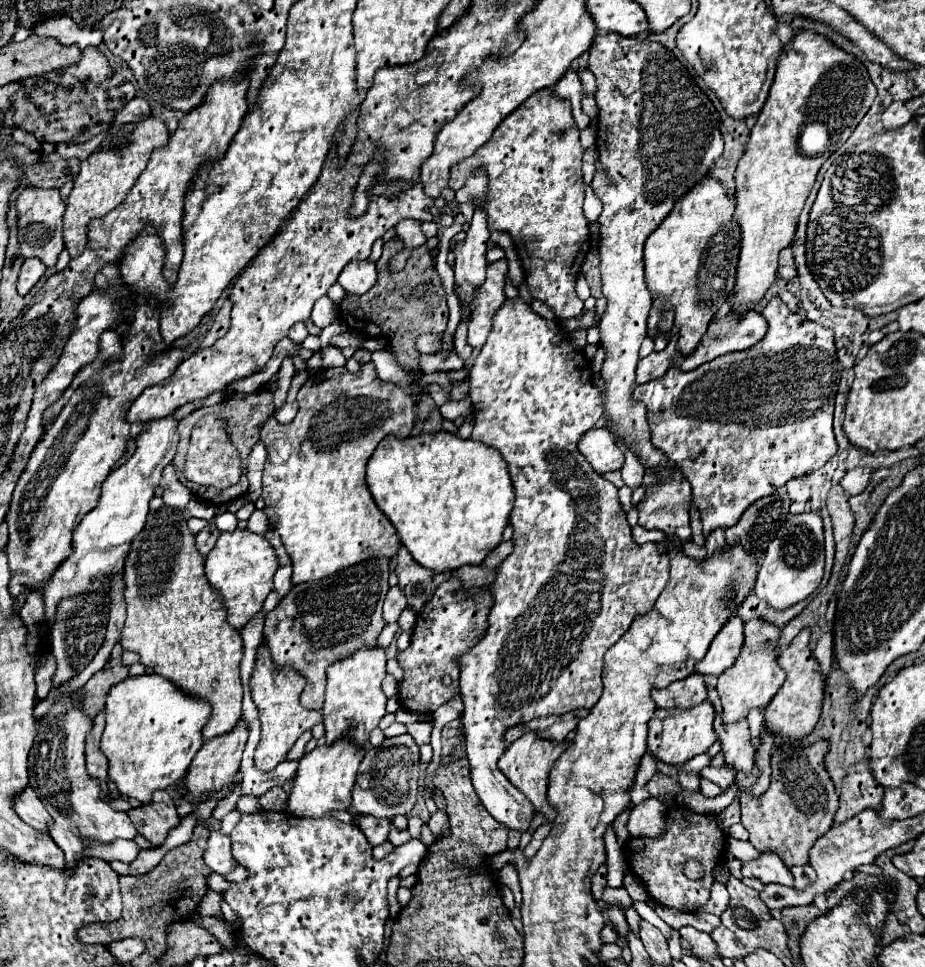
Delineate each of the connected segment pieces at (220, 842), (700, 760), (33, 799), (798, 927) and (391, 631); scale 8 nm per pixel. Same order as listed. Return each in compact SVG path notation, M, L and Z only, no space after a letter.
M212 831L208 845L204 849L204 861L214 873L220 873L220 875L230 873L234 869L230 837L222 835L220 831Z
M700 755L700 757L690 759L690 761L688 761L688 763L686 763L686 765L678 771L678 780L680 786L682 786L682 789L689 791L698 790L698 771L700 771L702 767L710 765L710 761L712 761L712 757L708 757L708 755Z
M26 785L24 793L20 793L20 797L16 797L14 809L20 815L20 819L26 821L36 831L48 831L48 823L52 823L50 815L30 785Z
M806 905L806 907L786 907L782 911L782 923L784 923L786 933L788 933L788 947L790 949L798 949L798 939L804 933L808 921L814 921L820 915L824 915L824 911L820 911L814 905Z
M388 623L388 625L382 629L380 637L378 637L378 645L388 647L388 645L390 645L390 641L394 639L394 635L396 635L396 633L398 633L398 623Z

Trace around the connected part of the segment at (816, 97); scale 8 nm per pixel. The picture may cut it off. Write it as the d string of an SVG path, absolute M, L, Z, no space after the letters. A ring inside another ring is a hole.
M804 31L804 33L796 33L790 39L790 43L784 47L778 59L778 69L776 69L776 77L774 77L768 101L756 119L756 125L750 133L750 141L746 145L746 153L740 159L736 177L734 177L736 179L734 219L742 227L742 249L740 249L740 261L738 261L738 273L736 273L736 291L728 297L734 311L746 313L754 309L754 305L764 297L768 287L774 283L776 271L778 271L778 253L784 247L788 247L794 239L800 211L808 199L810 189L816 183L816 175L822 163L830 157L830 153L834 153L840 145L846 143L846 139L852 135L856 125L862 121L862 117L870 109L874 97L876 97L876 87L870 81L870 75L864 63L852 53L838 49L826 37ZM810 123L824 123L830 133L828 149L814 157L804 155L798 147L800 133Z

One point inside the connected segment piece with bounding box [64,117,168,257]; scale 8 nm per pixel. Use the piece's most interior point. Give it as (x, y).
(105, 178)

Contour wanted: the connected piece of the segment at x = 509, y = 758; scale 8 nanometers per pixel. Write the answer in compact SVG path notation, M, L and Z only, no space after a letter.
M530 731L524 737L520 737L518 741L514 741L498 761L500 771L512 781L512 785L516 785L532 801L532 805L538 813L544 813L546 821L552 821L556 817L556 809L552 809L552 805L548 805L548 775L550 775L554 761L560 757L560 753L568 745L570 745L568 741L558 743L558 741L544 739L544 737L536 735L534 731Z

